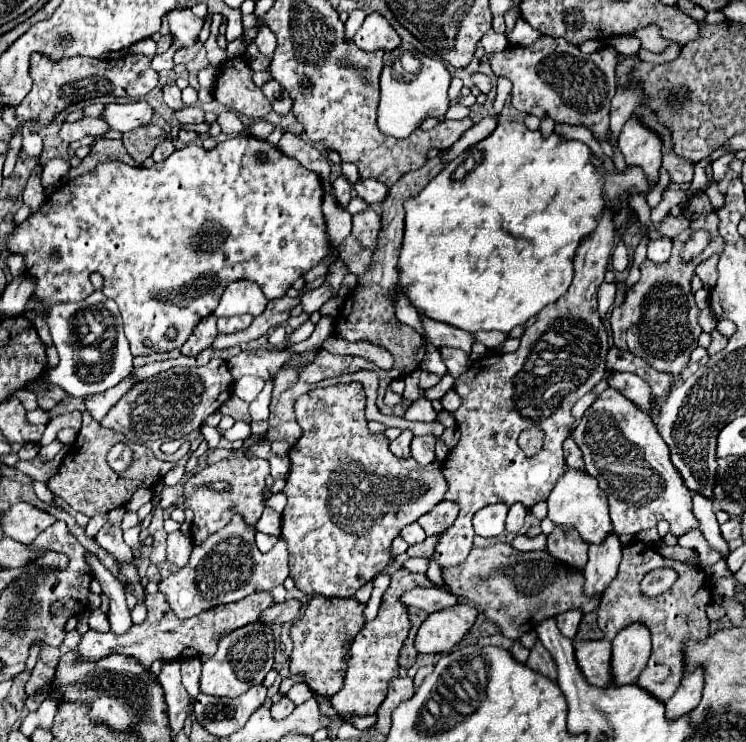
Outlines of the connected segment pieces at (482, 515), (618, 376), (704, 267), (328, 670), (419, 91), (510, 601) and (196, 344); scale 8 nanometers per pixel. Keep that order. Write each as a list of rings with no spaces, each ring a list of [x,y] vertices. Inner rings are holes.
[[[499,502],[495,506],[485,506],[473,518],[475,534],[479,536],[499,536],[505,530],[505,516],[509,506]]]
[[[613,372],[607,378],[609,386],[619,390],[623,396],[627,396],[631,402],[635,402],[641,410],[649,412],[651,406],[651,388],[647,382],[643,382],[639,376],[631,372]]]
[[[711,256],[711,258],[707,258],[705,262],[701,262],[695,268],[695,274],[701,278],[701,282],[707,288],[711,288],[715,284],[715,280],[717,280],[717,260],[719,260],[719,256]]]
[[[311,598],[303,616],[293,622],[291,628],[291,638],[295,644],[291,652],[291,674],[303,672],[313,692],[333,696],[343,686],[343,676],[347,668],[343,664],[343,644],[347,638],[355,638],[357,632],[363,628],[363,610],[365,604],[359,604],[353,598]]]
[[[411,44],[399,46],[391,52],[385,52],[385,66],[381,72],[381,98],[377,108],[377,124],[379,130],[393,138],[407,138],[415,128],[421,126],[421,122],[429,116],[443,116],[449,108],[449,90],[451,74],[443,66],[443,62],[437,62]],[[401,48],[411,48],[403,50]]]
[[[507,542],[491,544],[485,548],[473,548],[469,552],[467,560],[459,566],[453,566],[451,570],[445,570],[443,578],[445,578],[445,586],[455,596],[465,596],[471,604],[481,608],[483,616],[489,622],[495,622],[499,626],[499,630],[507,638],[513,638],[513,640],[521,638],[525,632],[535,630],[535,626],[539,626],[539,622],[543,622],[545,618],[553,618],[553,616],[557,616],[565,610],[571,610],[571,608],[579,608],[583,612],[593,612],[601,604],[601,594],[595,594],[595,596],[583,594],[583,572],[581,570],[559,562],[547,550],[521,552],[521,550],[515,550]]]
[[[209,314],[207,318],[203,318],[199,322],[199,326],[195,326],[191,338],[187,338],[187,342],[181,346],[181,354],[185,356],[195,356],[201,350],[209,348],[213,338],[217,336],[217,328],[215,328],[215,316]]]

